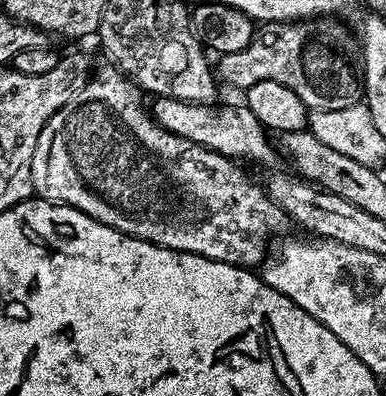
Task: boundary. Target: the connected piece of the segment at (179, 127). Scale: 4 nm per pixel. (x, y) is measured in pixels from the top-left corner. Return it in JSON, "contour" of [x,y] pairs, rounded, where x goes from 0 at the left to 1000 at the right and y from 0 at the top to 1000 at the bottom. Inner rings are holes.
{"contour":[[[409,247],[407,263],[391,270],[391,288],[415,321],[474,346],[484,356],[505,356],[536,376],[562,381],[606,407],[635,407],[645,399],[655,412],[679,412],[687,422],[707,422],[723,404],[723,381],[702,354],[699,333],[666,303],[661,285],[632,265],[617,270],[541,268],[536,263],[484,260],[474,253]]]}

